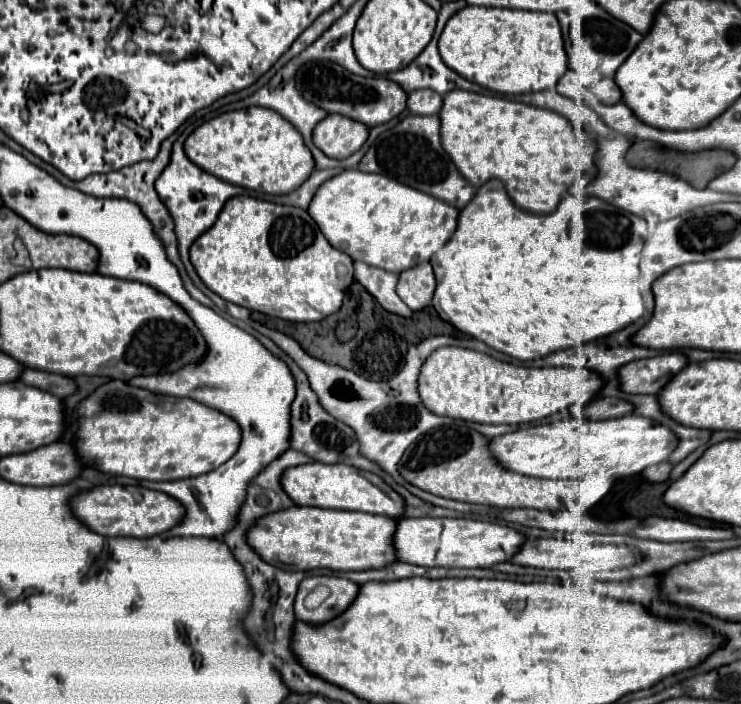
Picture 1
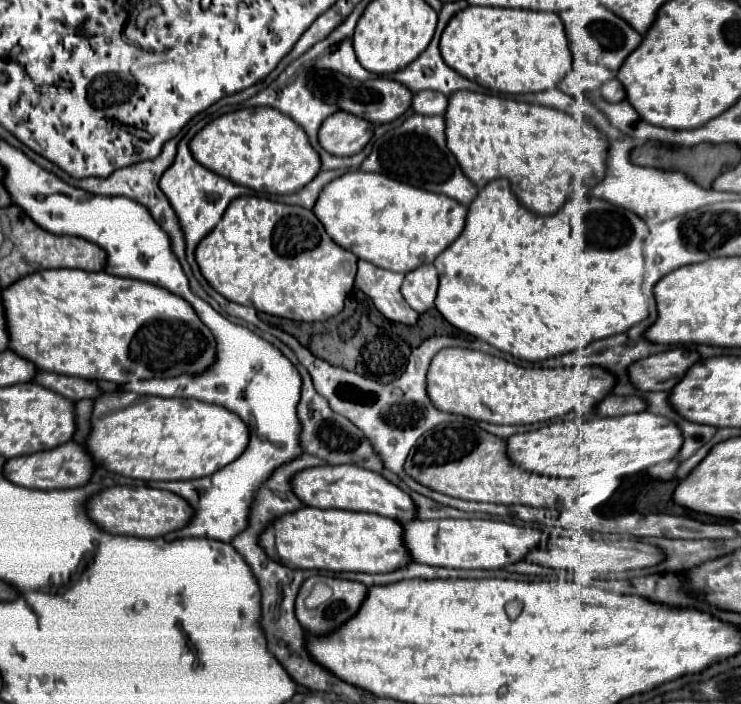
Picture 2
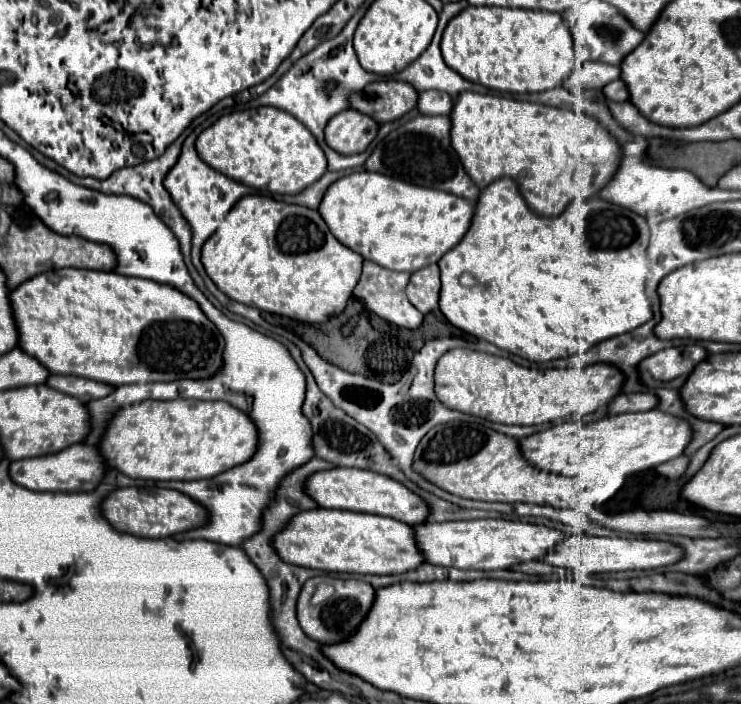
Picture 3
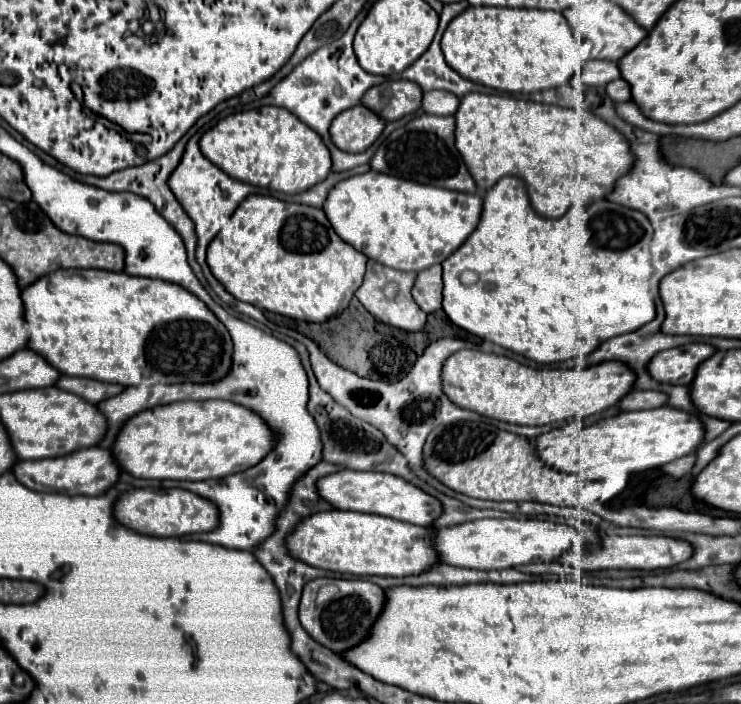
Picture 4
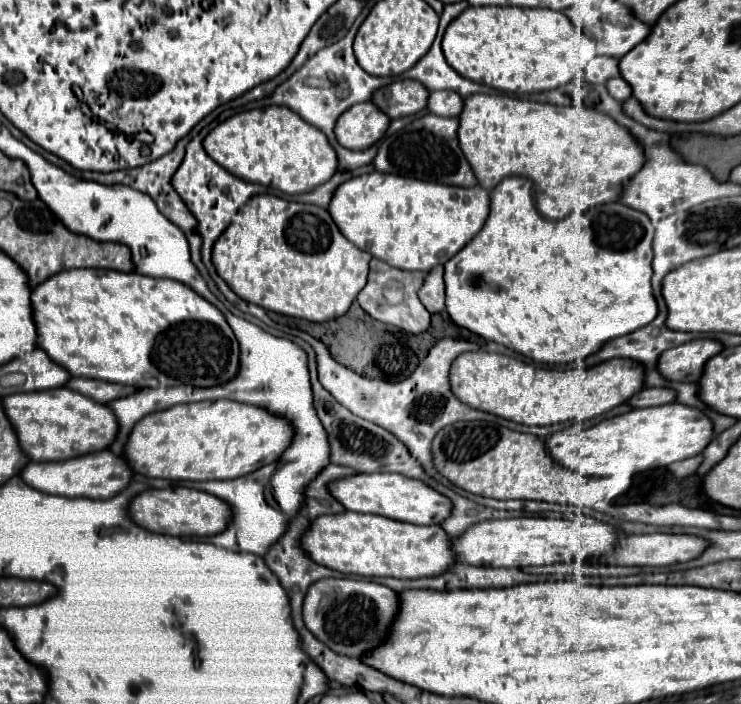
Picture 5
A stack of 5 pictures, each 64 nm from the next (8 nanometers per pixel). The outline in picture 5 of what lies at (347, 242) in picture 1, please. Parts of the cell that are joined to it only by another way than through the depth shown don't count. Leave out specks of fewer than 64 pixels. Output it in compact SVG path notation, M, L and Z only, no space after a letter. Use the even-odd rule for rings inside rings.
M370 172L342 182L330 200L328 212L340 232L360 250L400 270L434 268L460 252L484 226L490 212L484 188L456 188L396 174Z

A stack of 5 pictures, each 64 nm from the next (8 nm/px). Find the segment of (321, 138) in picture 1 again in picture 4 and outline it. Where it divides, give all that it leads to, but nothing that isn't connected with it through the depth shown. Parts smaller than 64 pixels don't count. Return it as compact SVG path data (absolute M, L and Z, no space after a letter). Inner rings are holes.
M364 106L344 110L330 124L332 142L344 152L364 152L384 130L384 120Z

